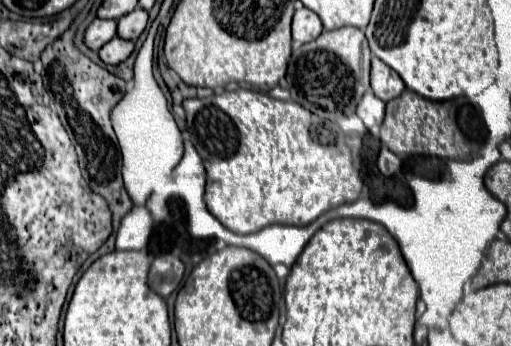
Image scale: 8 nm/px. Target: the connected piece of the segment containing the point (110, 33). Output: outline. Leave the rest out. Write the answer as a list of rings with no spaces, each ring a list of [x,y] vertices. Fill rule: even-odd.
[[[96,18],[84,32],[84,44],[90,50],[100,50],[114,36],[116,36],[116,20],[100,20],[100,18]]]

